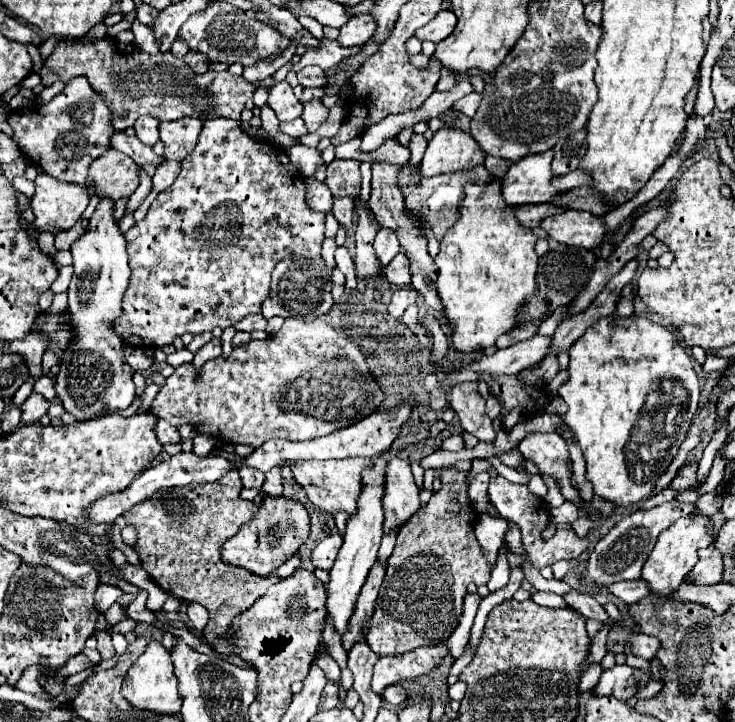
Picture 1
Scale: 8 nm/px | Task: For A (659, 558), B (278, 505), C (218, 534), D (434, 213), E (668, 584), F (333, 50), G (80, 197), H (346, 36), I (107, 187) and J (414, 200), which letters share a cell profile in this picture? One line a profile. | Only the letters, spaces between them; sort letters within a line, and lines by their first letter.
A E
B
C
D J
F
G
H
I

